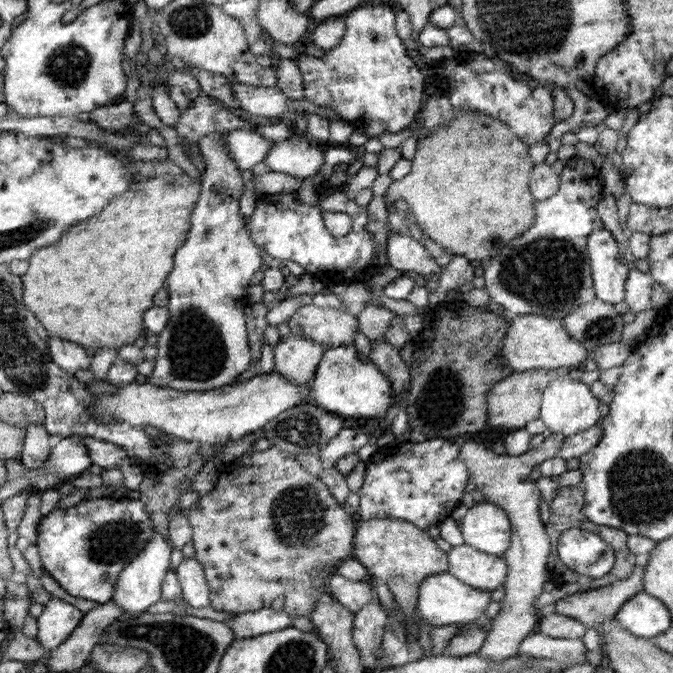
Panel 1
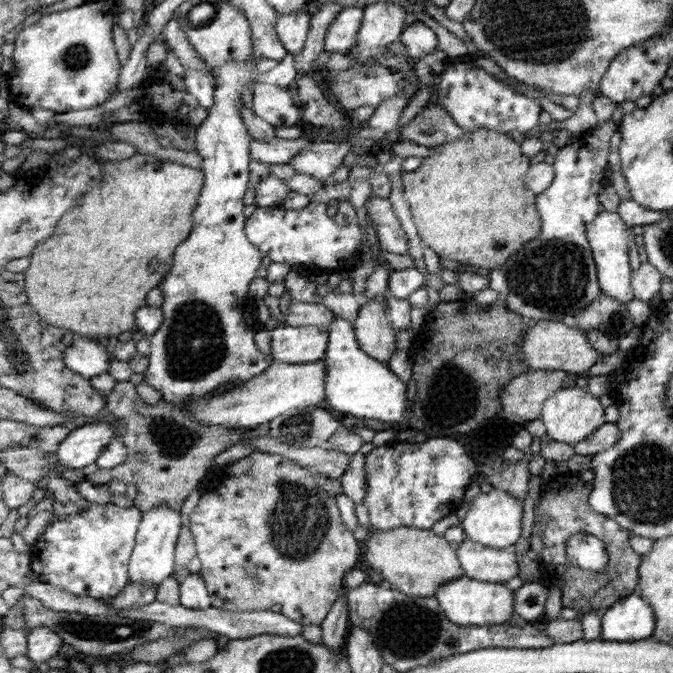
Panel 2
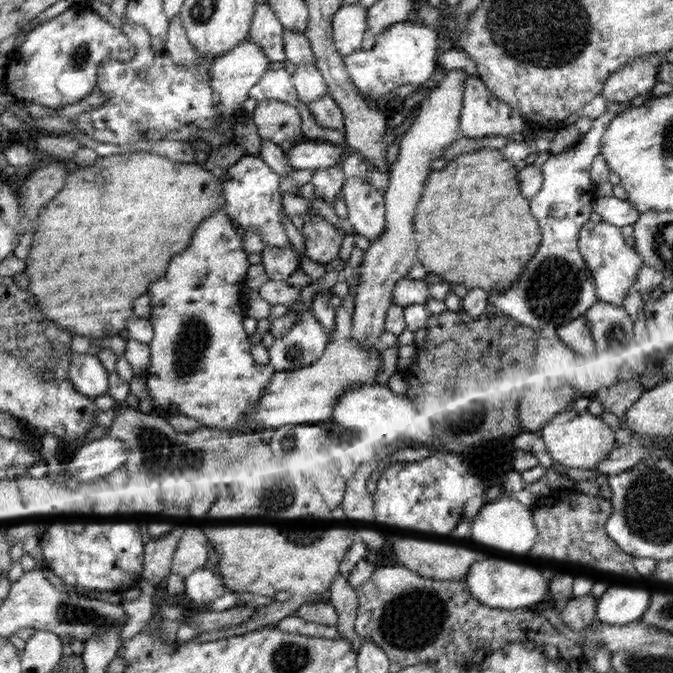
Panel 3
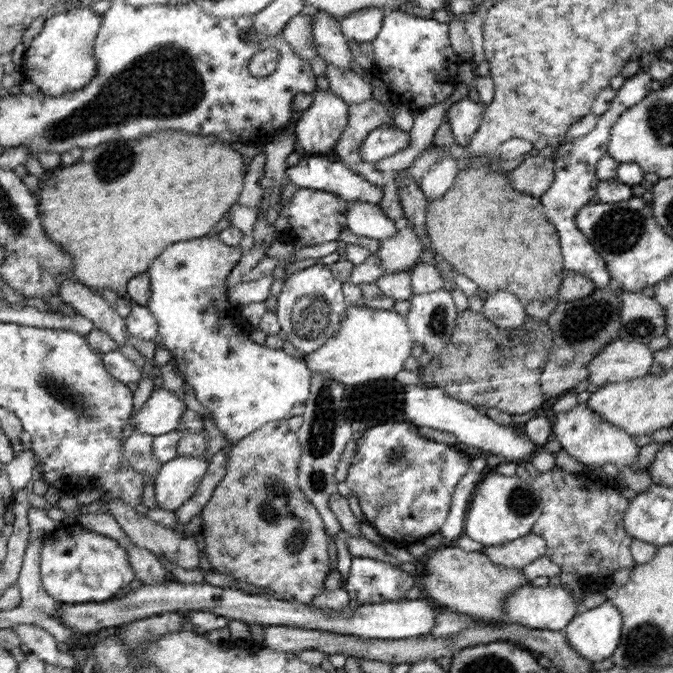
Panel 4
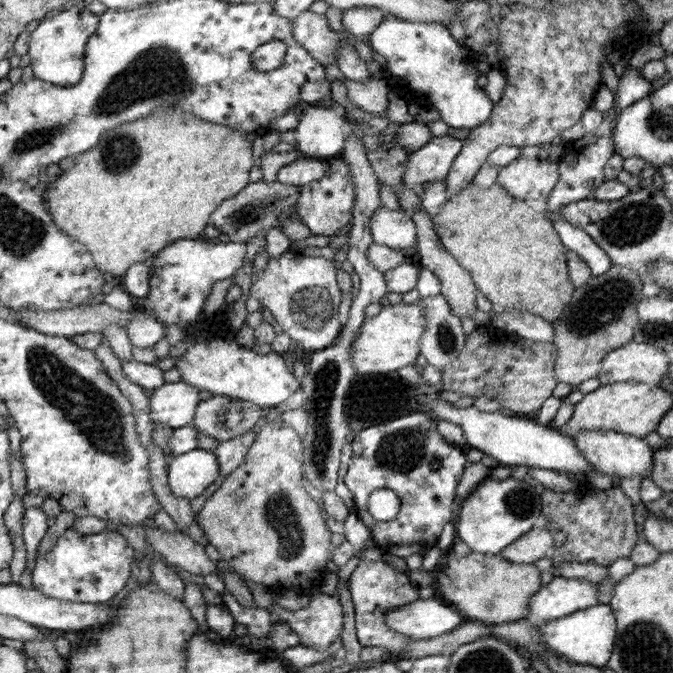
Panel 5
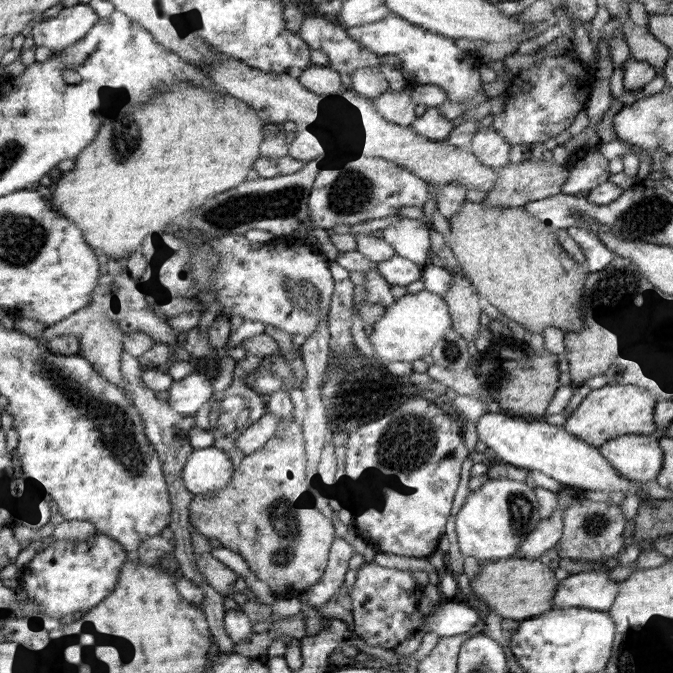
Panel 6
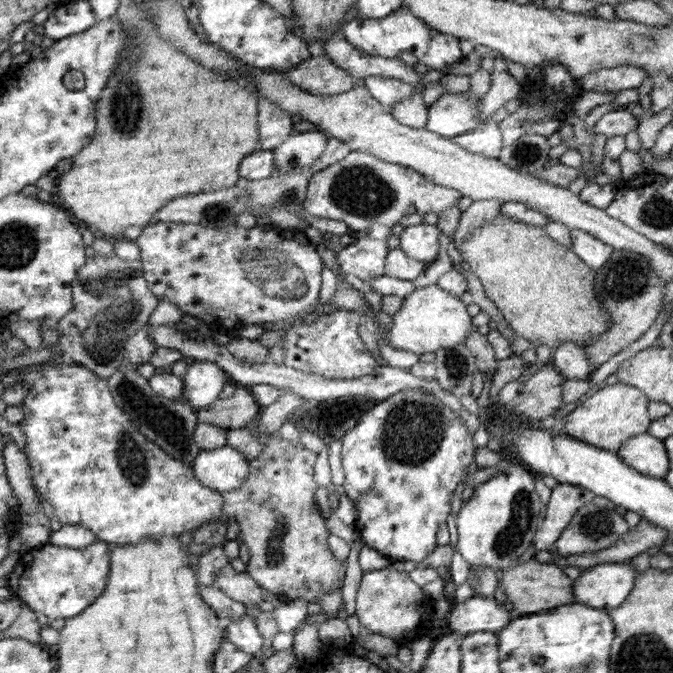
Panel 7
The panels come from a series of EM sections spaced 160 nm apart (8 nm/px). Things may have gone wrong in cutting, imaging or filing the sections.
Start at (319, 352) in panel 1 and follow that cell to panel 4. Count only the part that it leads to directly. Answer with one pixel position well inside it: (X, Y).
(310, 306)

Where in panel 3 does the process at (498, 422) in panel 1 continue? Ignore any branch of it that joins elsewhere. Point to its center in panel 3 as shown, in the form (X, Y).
(536, 409)

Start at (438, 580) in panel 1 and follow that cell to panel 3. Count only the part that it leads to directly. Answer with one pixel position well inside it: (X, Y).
(509, 583)

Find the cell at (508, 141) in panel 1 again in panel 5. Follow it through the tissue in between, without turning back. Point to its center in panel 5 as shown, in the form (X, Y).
(517, 260)

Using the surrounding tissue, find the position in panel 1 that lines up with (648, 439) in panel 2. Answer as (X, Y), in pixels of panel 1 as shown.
(648, 439)

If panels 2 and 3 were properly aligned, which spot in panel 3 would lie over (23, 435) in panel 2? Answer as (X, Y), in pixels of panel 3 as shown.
(15, 456)

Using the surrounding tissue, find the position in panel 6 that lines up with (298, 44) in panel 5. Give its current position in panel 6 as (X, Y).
(298, 44)

